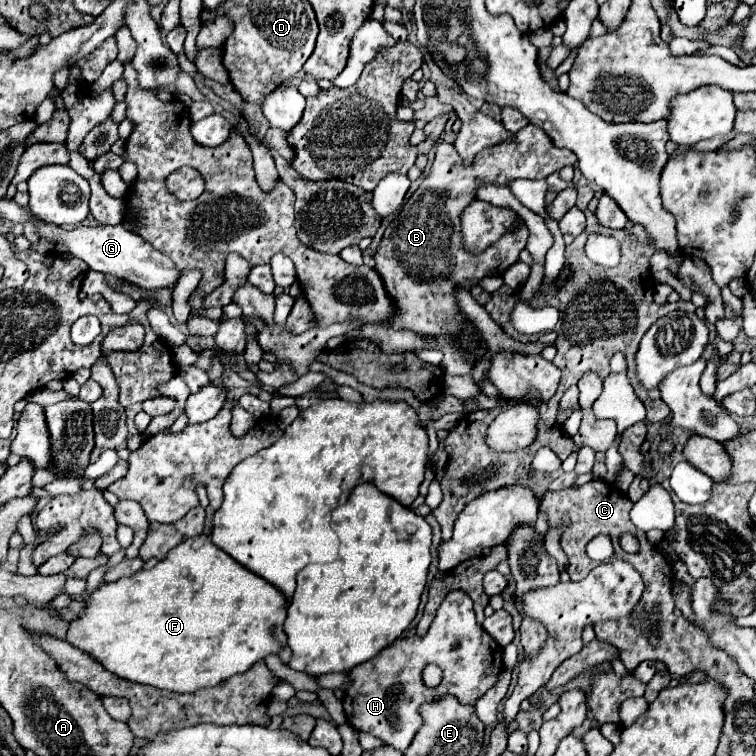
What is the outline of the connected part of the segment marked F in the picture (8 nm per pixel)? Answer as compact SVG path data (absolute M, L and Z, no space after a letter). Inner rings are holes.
M200 534L200 536L188 538L186 542L172 548L172 552L168 552L168 556L164 560L160 560L152 570L140 570L132 578L120 578L118 582L102 584L102 588L98 588L88 598L88 608L82 614L82 618L78 618L70 624L68 642L78 646L80 650L86 650L92 658L96 658L100 664L104 664L106 670L110 670L112 674L116 674L120 678L140 682L140 684L150 684L150 686L156 686L156 688L162 688L162 690L172 690L172 692L196 692L200 688L216 686L218 682L228 680L234 674L246 672L260 658L264 660L270 654L278 656L282 652L282 648L286 646L286 636L284 636L286 606L288 606L288 600L276 586L272 586L270 582L264 582L258 574L250 572L246 566L242 566L232 556L228 556L224 550L220 550L216 544L212 544L208 534Z

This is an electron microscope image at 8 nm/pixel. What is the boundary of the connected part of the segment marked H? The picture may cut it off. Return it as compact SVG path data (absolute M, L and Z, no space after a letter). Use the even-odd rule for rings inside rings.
M452 590L444 602L440 604L434 622L430 624L430 630L426 636L410 636L410 638L400 638L394 644L390 644L388 648L384 648L384 652L380 652L380 656L374 656L372 660L366 660L364 664L356 666L350 670L350 684L344 696L344 712L348 716L348 722L356 728L356 730L364 730L374 734L376 738L380 738L382 742L394 746L396 750L404 752L412 738L416 736L416 732L420 730L422 724L422 716L420 716L420 706L422 704L430 704L436 702L444 696L456 696L462 704L476 704L478 698L482 698L490 688L496 686L498 676L502 672L504 664L502 664L502 646L476 622L476 614L472 608L472 600L466 596L466 592L460 590ZM428 664L436 664L442 668L442 682L436 688L430 688L424 684L422 680L422 670Z

